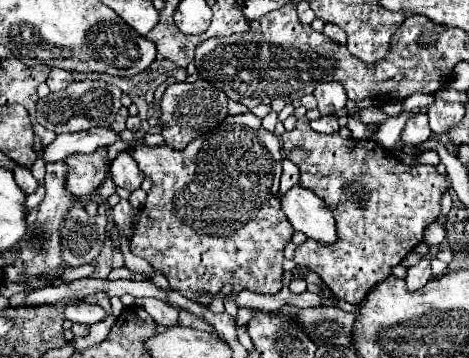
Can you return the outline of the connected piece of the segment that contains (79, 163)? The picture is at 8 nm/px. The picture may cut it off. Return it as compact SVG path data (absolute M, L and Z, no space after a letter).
M98 147L98 151L90 155L70 155L64 163L68 165L66 175L66 189L76 197L92 195L106 179L108 165L106 161L106 147Z

